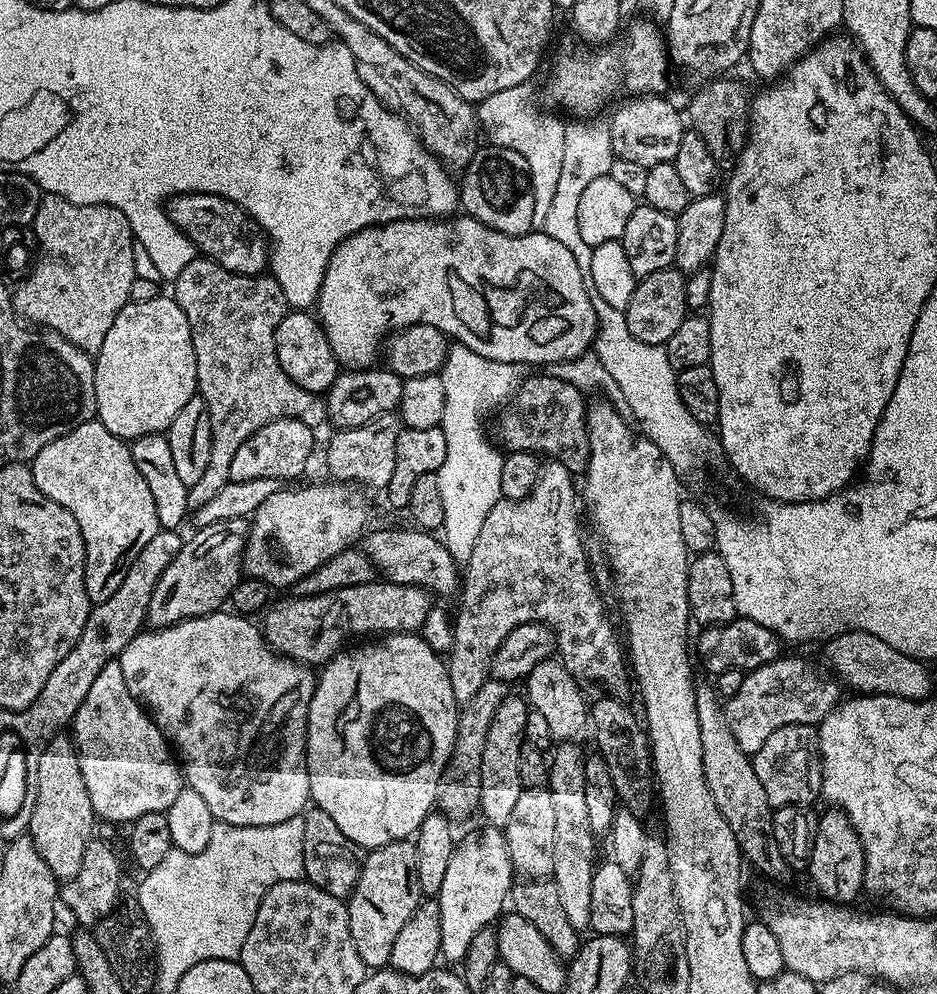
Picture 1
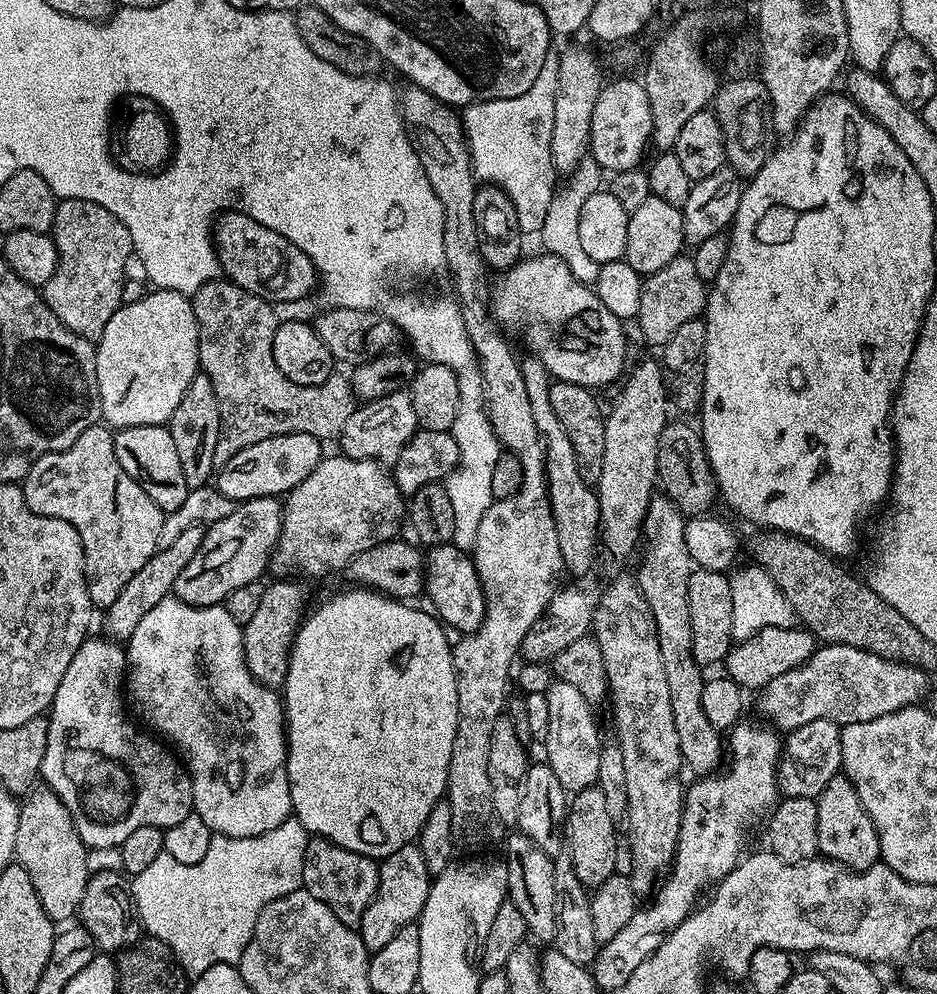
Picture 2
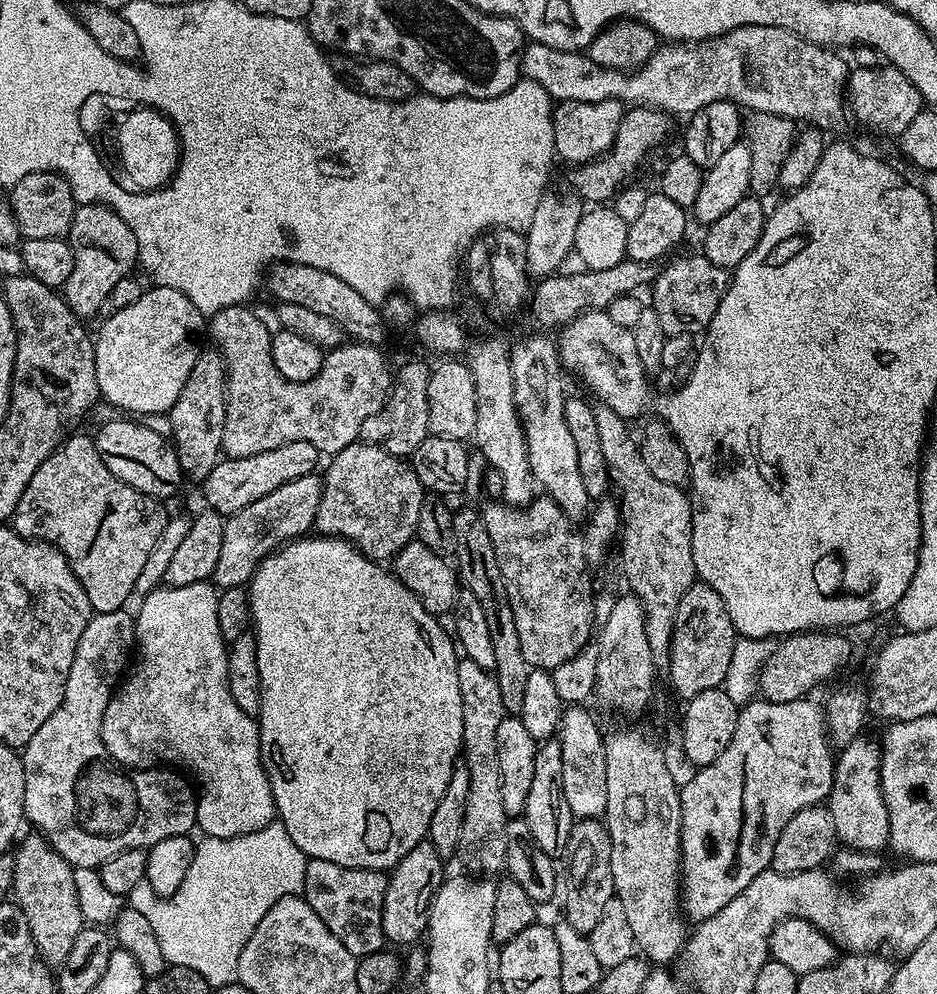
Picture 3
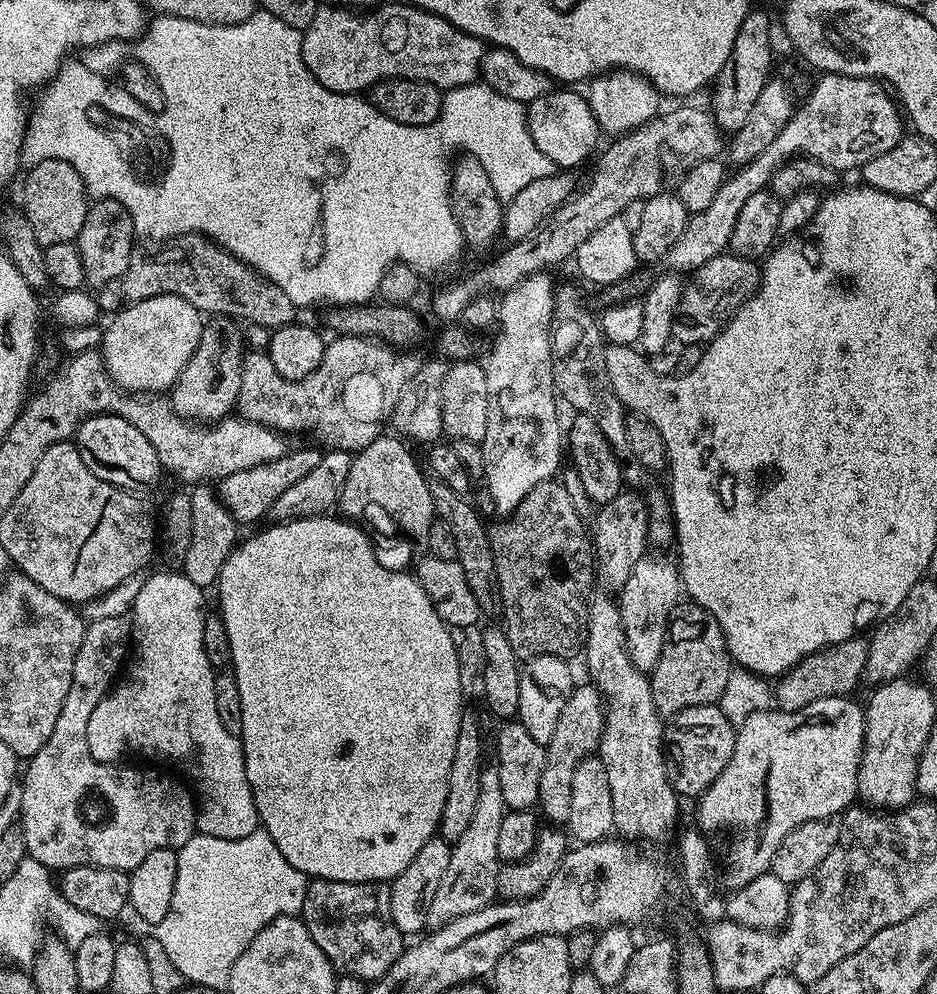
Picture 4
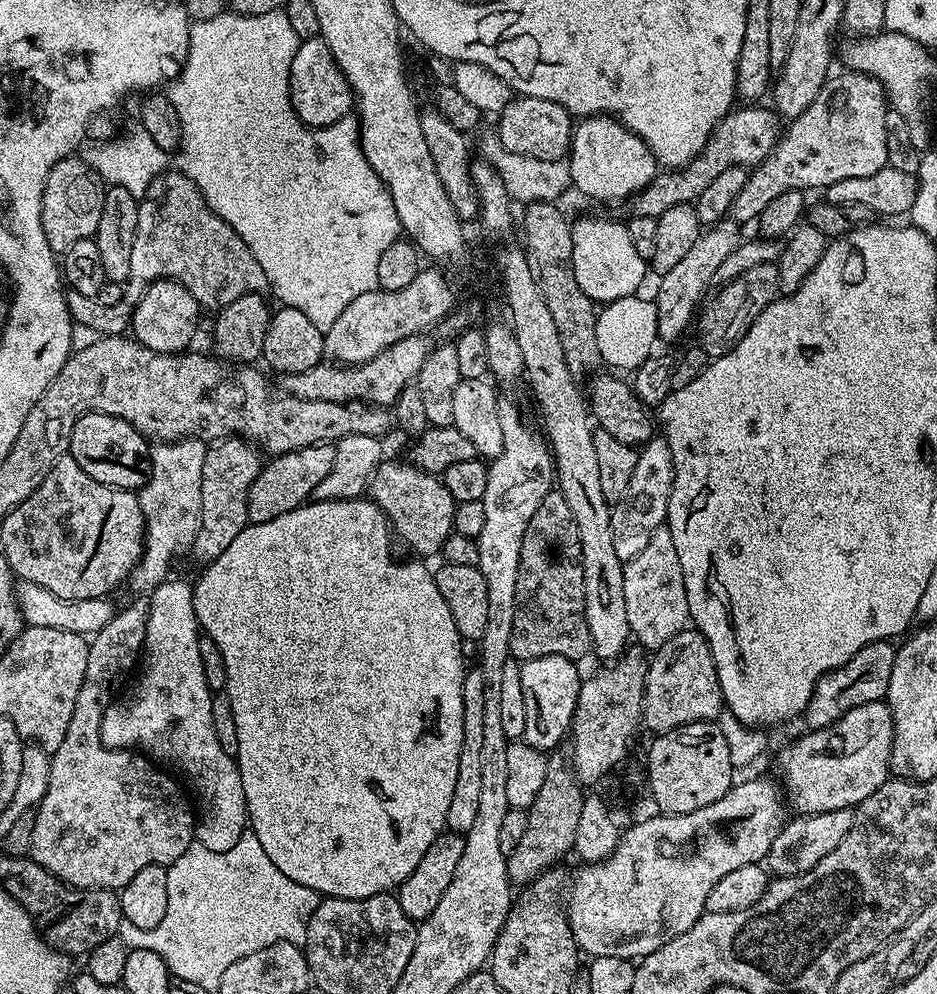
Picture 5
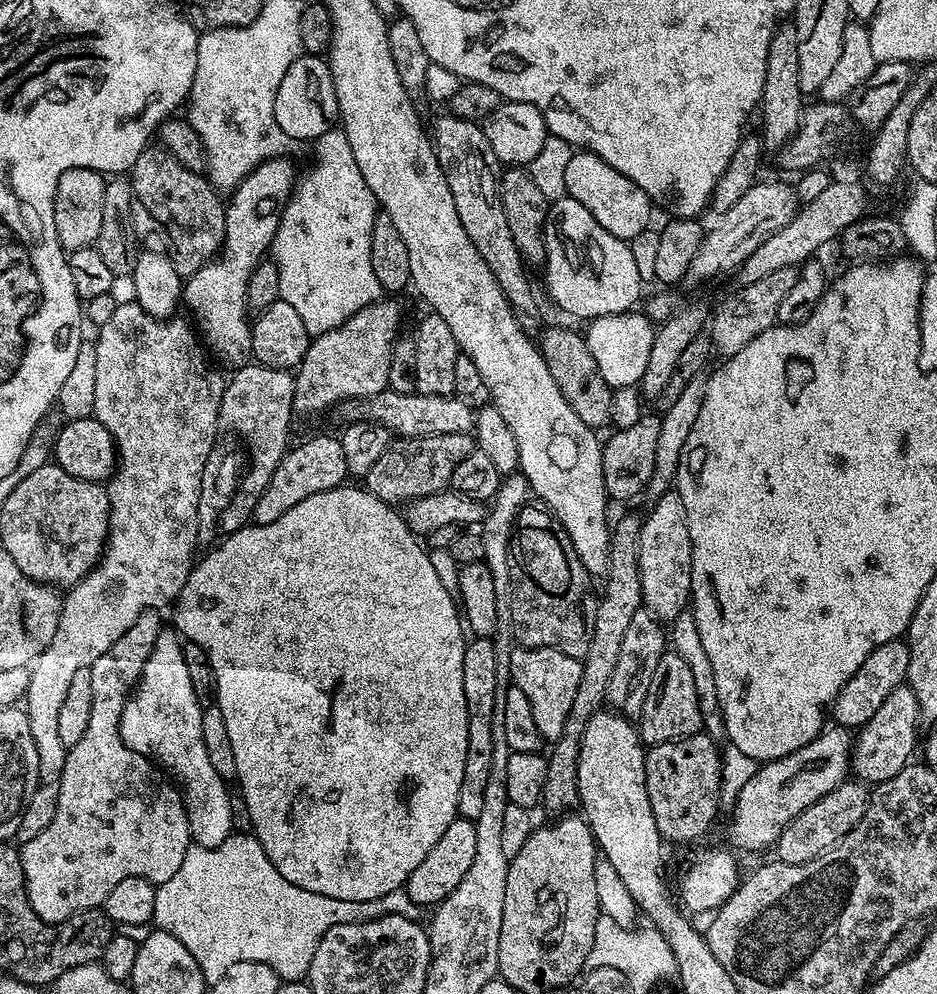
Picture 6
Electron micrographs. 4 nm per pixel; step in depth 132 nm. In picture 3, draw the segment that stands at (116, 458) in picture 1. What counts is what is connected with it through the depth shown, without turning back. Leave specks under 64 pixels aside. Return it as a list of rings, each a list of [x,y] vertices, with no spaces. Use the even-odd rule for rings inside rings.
[[[91,435],[71,436],[44,459],[38,470],[34,470],[34,478],[26,482],[26,490],[22,490],[22,498],[18,498],[10,526],[25,540],[37,539],[53,544],[68,559],[78,582],[82,582],[82,590],[86,590],[86,598],[90,598],[93,613],[118,612],[136,592],[138,574],[142,574],[146,557],[162,535],[166,511],[157,497],[142,494],[110,474]]]

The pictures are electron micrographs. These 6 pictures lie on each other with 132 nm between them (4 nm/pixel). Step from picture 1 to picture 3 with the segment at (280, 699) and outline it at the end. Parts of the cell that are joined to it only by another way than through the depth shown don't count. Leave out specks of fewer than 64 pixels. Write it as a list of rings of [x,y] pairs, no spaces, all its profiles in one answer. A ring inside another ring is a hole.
[[[211,583],[187,584],[186,586],[161,586],[154,591],[147,593],[143,597],[144,600],[140,604],[140,613],[137,611],[134,616],[136,626],[136,642],[135,647],[138,649],[138,655],[135,657],[134,663],[131,665],[130,671],[127,673],[126,679],[113,692],[110,702],[106,706],[106,710],[102,714],[102,742],[106,746],[108,755],[112,757],[115,763],[121,766],[136,766],[141,763],[140,759],[144,756],[144,740],[148,740],[148,744],[152,748],[156,748],[156,756],[160,760],[177,760],[180,764],[185,764],[188,768],[196,771],[195,783],[198,785],[198,795],[196,797],[196,828],[203,833],[204,836],[213,836],[214,838],[234,838],[235,836],[245,836],[251,832],[262,830],[266,825],[273,823],[276,816],[276,807],[274,806],[274,794],[270,790],[270,782],[268,775],[264,773],[264,763],[260,757],[260,726],[259,723],[251,715],[245,713],[239,706],[238,702],[234,702],[234,698],[230,694],[230,686],[228,685],[228,648],[226,642],[222,638],[222,634],[218,630],[218,618],[216,617],[216,597],[217,589]]]

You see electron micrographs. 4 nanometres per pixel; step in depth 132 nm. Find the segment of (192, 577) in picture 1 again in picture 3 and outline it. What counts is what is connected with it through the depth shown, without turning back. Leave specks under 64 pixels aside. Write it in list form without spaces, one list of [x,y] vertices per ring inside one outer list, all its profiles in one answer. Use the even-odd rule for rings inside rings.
[[[319,475],[294,478],[294,482],[278,486],[278,490],[266,494],[266,498],[250,502],[246,510],[238,510],[238,514],[227,517],[222,534],[222,554],[218,558],[214,577],[215,587],[223,590],[247,585],[269,554],[287,544],[289,540],[311,533],[316,522],[318,506],[322,502],[323,489],[324,481]]]

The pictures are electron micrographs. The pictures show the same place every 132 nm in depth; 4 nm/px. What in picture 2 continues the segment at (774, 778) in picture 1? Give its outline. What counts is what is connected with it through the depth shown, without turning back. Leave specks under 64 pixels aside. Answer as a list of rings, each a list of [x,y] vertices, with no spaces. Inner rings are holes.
[[[819,720],[818,722],[806,722],[806,726],[798,726],[787,733],[780,753],[780,765],[776,767],[776,783],[780,785],[781,793],[785,797],[813,799],[826,790],[826,782],[834,778],[841,771],[842,762],[842,738],[840,737],[841,725],[832,720]]]

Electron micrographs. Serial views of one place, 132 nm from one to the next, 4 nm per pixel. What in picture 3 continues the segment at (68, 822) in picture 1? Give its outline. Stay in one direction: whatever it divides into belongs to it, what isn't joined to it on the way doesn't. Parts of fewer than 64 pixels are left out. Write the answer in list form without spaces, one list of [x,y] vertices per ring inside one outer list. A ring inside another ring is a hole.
[[[25,835],[15,845],[11,895],[22,914],[26,914],[26,926],[30,926],[38,954],[49,968],[56,970],[62,962],[66,962],[66,954],[70,954],[74,938],[78,938],[86,921],[76,889],[77,873],[72,865],[66,862],[66,858],[62,858],[62,854],[58,854],[58,850],[51,848],[43,836],[31,835]]]

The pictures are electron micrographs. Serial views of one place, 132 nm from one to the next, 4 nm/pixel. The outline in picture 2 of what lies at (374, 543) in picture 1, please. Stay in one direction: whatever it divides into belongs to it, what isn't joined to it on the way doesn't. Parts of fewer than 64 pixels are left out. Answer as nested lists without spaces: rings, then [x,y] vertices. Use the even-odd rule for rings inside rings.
[[[437,544],[429,547],[424,562],[426,596],[432,599],[435,615],[449,629],[457,628],[460,634],[476,632],[484,621],[484,591],[478,570],[471,555],[455,544]]]

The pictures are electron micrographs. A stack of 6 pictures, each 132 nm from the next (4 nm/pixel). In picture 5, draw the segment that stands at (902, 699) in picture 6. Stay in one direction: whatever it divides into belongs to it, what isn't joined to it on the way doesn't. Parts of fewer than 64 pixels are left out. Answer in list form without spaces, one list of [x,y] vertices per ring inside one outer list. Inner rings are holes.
[[[884,700],[866,702],[862,706],[854,706],[841,720],[825,728],[814,728],[805,731],[805,736],[797,738],[780,752],[780,776],[784,779],[783,791],[786,800],[797,809],[797,813],[809,816],[830,810],[843,808],[855,809],[878,786],[882,786],[890,778],[892,766],[892,715]]]

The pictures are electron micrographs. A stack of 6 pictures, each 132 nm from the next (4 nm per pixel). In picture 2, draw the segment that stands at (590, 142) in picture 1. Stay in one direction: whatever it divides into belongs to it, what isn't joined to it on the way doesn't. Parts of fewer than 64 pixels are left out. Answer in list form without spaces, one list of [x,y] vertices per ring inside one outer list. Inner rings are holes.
[[[591,156],[585,157],[585,160],[579,164],[567,179],[565,183],[567,186],[563,194],[561,191],[551,200],[550,208],[548,208],[548,213],[546,213],[544,219],[544,226],[538,233],[538,238],[542,240],[545,247],[543,249],[549,255],[562,258],[570,266],[571,273],[578,278],[580,284],[589,286],[595,285],[600,265],[585,253],[579,239],[578,224],[582,205],[590,196],[601,189],[602,184],[600,182],[602,178],[604,178],[602,169],[597,166],[596,160]]]

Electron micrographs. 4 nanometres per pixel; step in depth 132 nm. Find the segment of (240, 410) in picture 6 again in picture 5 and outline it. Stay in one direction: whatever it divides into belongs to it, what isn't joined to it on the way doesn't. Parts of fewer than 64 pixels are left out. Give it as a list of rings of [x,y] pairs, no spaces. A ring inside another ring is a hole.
[[[225,438],[215,441],[205,451],[202,462],[202,506],[200,525],[190,545],[190,553],[200,566],[213,564],[238,538],[238,534],[250,523],[248,518],[248,488],[258,478],[262,467],[261,453],[247,440]]]

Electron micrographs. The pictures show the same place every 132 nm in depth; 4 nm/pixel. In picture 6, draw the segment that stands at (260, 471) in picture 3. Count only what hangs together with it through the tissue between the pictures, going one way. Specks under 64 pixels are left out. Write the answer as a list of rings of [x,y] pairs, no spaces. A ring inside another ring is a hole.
[[[335,435],[333,437],[312,436],[309,440],[302,441],[297,448],[295,445],[289,447],[285,452],[282,462],[278,462],[278,470],[274,470],[274,478],[270,478],[270,486],[266,486],[266,490],[262,490],[262,498],[258,498],[258,502],[254,506],[252,520],[257,524],[275,522],[278,518],[282,518],[282,514],[286,514],[286,510],[298,506],[298,502],[306,502],[306,498],[310,498],[310,494],[322,494],[326,490],[334,490],[341,487],[348,479],[346,454],[342,450],[339,439]]]

